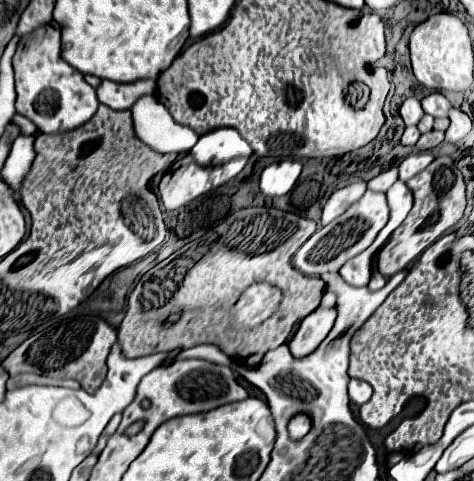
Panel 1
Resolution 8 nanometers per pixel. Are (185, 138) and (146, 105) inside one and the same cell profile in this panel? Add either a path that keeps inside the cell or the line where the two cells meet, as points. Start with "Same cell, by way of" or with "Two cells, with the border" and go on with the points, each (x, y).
Same cell, by way of (161, 129)

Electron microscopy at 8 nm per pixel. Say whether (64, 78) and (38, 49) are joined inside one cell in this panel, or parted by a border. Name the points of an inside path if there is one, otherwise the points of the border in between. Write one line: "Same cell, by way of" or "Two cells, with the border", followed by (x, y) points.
Same cell, by way of (57, 85)

